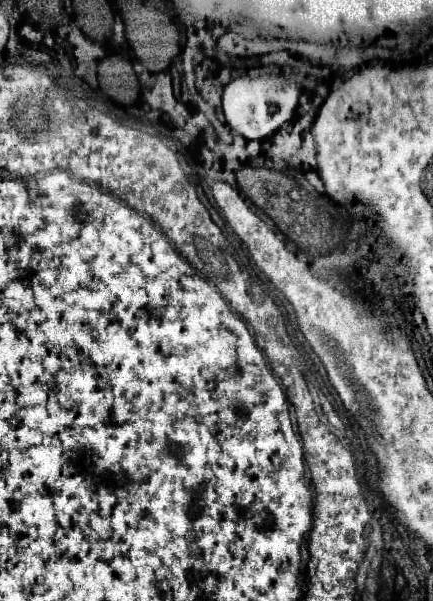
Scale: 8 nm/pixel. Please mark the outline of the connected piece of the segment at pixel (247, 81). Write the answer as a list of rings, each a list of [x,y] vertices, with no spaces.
[[[281,75],[255,77],[255,79],[239,77],[231,81],[223,91],[223,111],[225,111],[227,125],[233,131],[237,131],[247,141],[251,139],[261,141],[277,133],[277,129],[293,117],[297,99],[299,99],[299,89]]]

